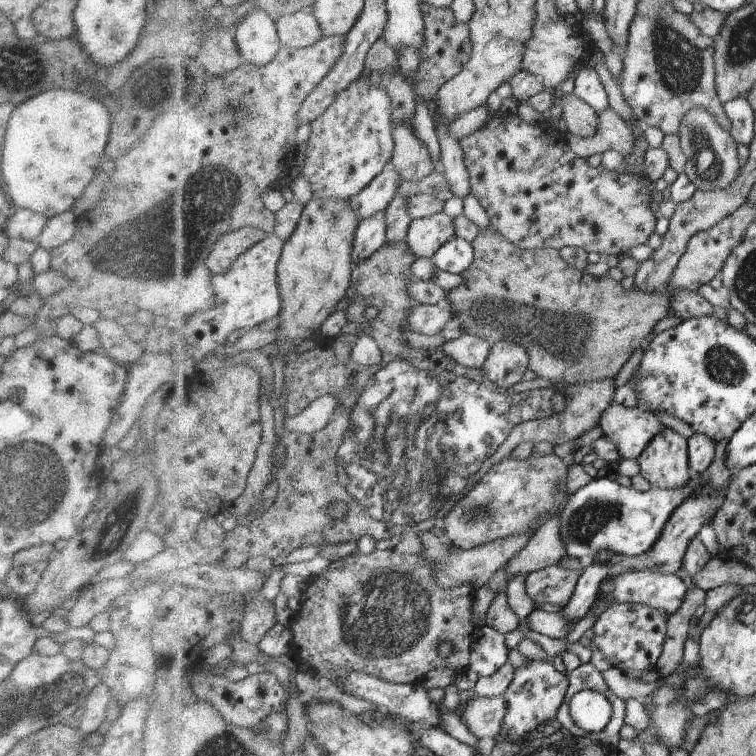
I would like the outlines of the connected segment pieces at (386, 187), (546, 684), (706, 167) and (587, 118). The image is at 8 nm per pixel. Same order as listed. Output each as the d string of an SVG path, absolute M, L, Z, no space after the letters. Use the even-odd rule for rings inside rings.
M398 169L386 170L364 191L350 200L350 206L354 207L358 218L368 220L376 216L378 212L384 212L397 197L398 188L402 186L403 178Z
M532 660L528 666L515 670L512 682L503 694L506 700L506 714L498 736L508 740L512 744L510 748L514 748L524 742L530 732L538 730L538 724L552 720L560 704L565 701L564 698L568 698L566 694L566 690L569 690L568 679L564 673L556 670L552 661Z
M696 106L686 114L686 122L682 121L682 128L678 130L682 152L688 162L684 173L698 190L720 190L730 186L741 172L738 158L737 142L726 127L720 126L714 116L706 110Z
M574 93L564 95L560 103L568 132L582 138L593 136L598 124L598 113Z

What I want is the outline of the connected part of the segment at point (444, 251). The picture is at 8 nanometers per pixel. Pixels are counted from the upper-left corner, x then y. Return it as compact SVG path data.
M454 236L437 250L431 261L442 271L462 274L473 261L472 243Z

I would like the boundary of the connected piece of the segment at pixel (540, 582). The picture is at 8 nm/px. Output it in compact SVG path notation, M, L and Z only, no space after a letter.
M552 565L528 574L525 587L531 605L537 607L542 604L554 604L563 609L576 592L577 582L582 572L584 568L570 570Z

